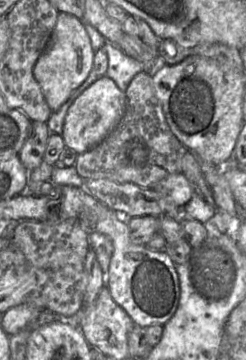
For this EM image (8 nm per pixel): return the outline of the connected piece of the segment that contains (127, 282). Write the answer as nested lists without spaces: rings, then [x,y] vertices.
[[[107,207],[98,218],[95,231],[107,235],[113,242],[113,255],[109,266],[109,285],[113,300],[131,317],[135,325],[147,328],[154,324],[164,325],[175,313],[180,299],[180,283],[176,264],[165,250],[151,250],[131,241],[127,218]]]

